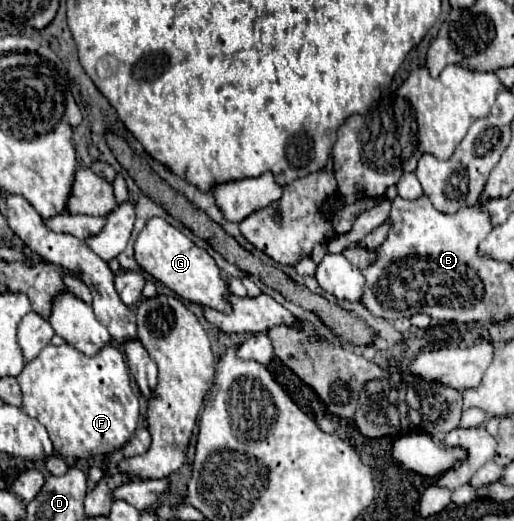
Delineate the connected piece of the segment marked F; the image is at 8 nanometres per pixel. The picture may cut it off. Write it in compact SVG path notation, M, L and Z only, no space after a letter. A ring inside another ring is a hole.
M49 344L41 350L41 354L35 360L25 364L23 372L17 376L17 382L23 390L21 408L47 428L55 452L59 452L65 458L91 458L121 450L131 440L137 428L139 400L133 394L125 360L121 352L111 344L91 358L81 354L69 344L61 344L61 346Z

